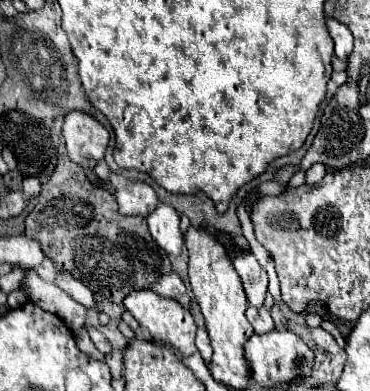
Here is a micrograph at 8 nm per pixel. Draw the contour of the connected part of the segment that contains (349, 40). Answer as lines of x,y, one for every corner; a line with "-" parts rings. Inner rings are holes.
327,19
327,31
335,43
335,57
341,61
347,61
347,57
353,51
353,35
351,31
339,23
337,19

